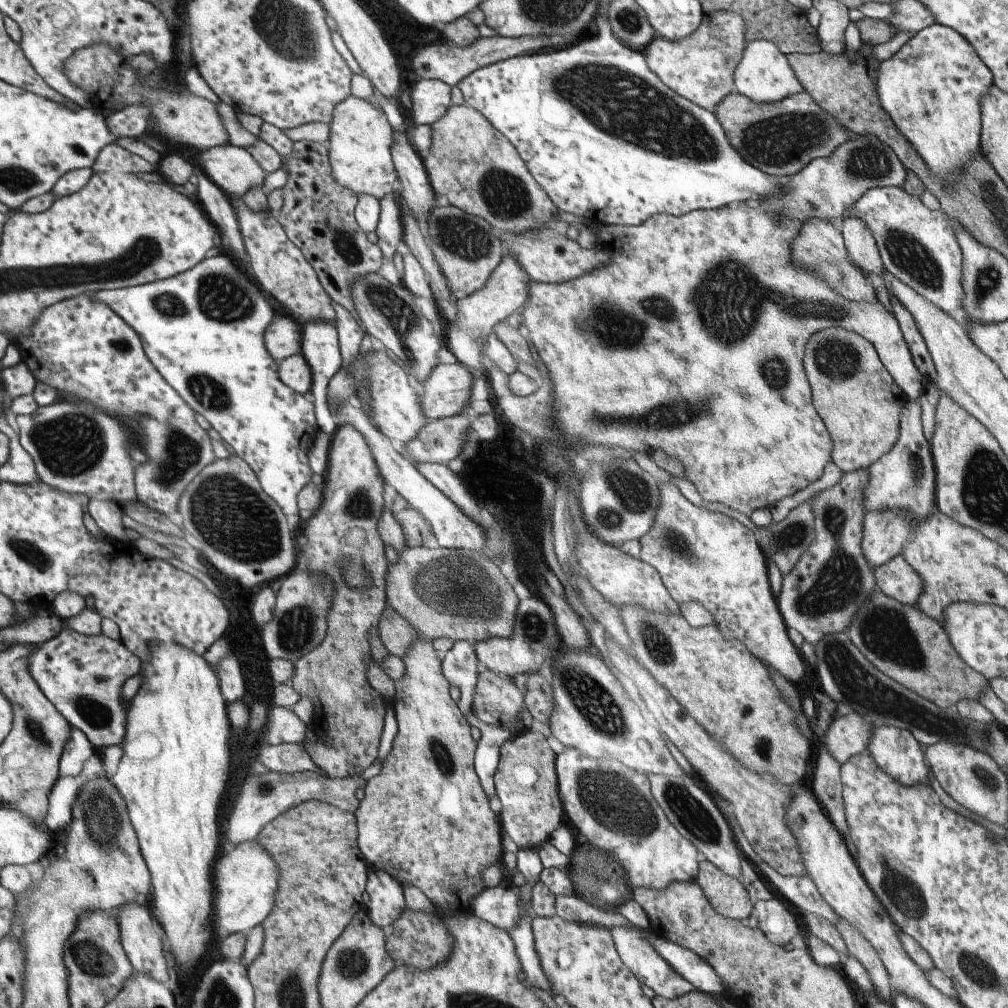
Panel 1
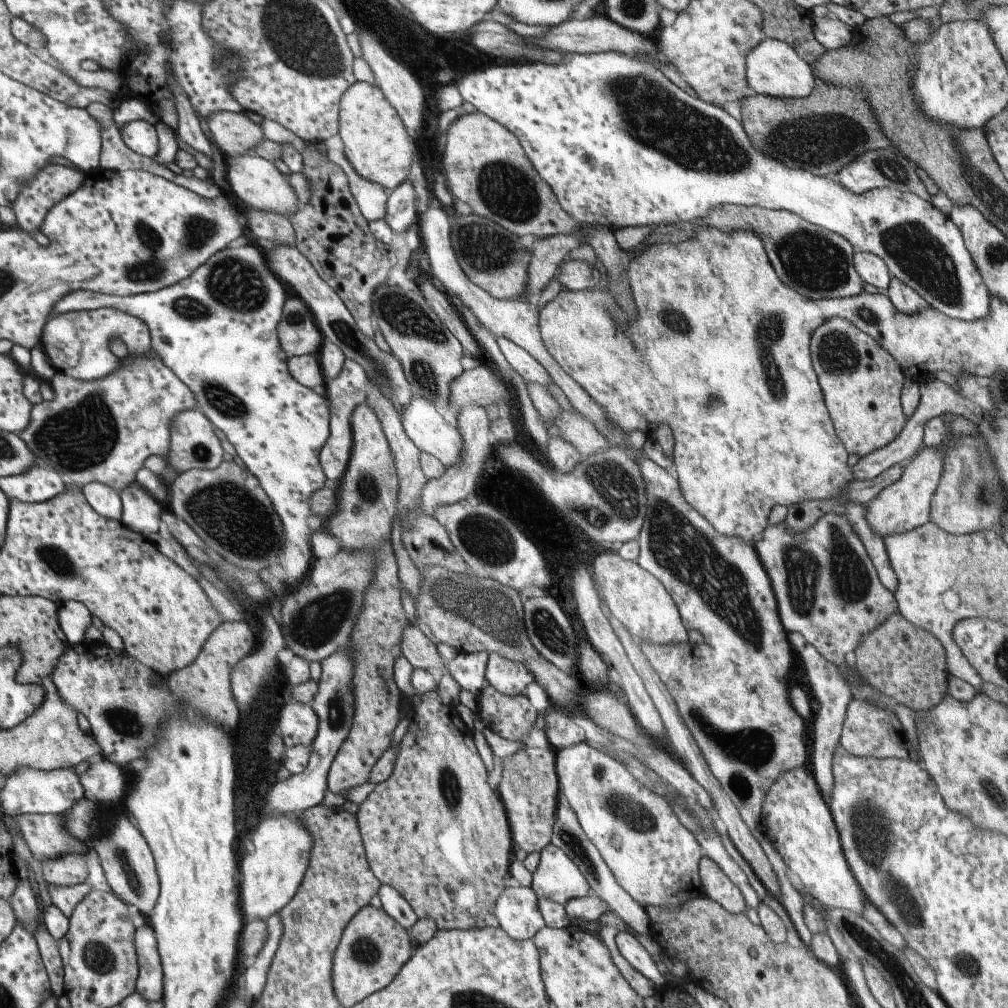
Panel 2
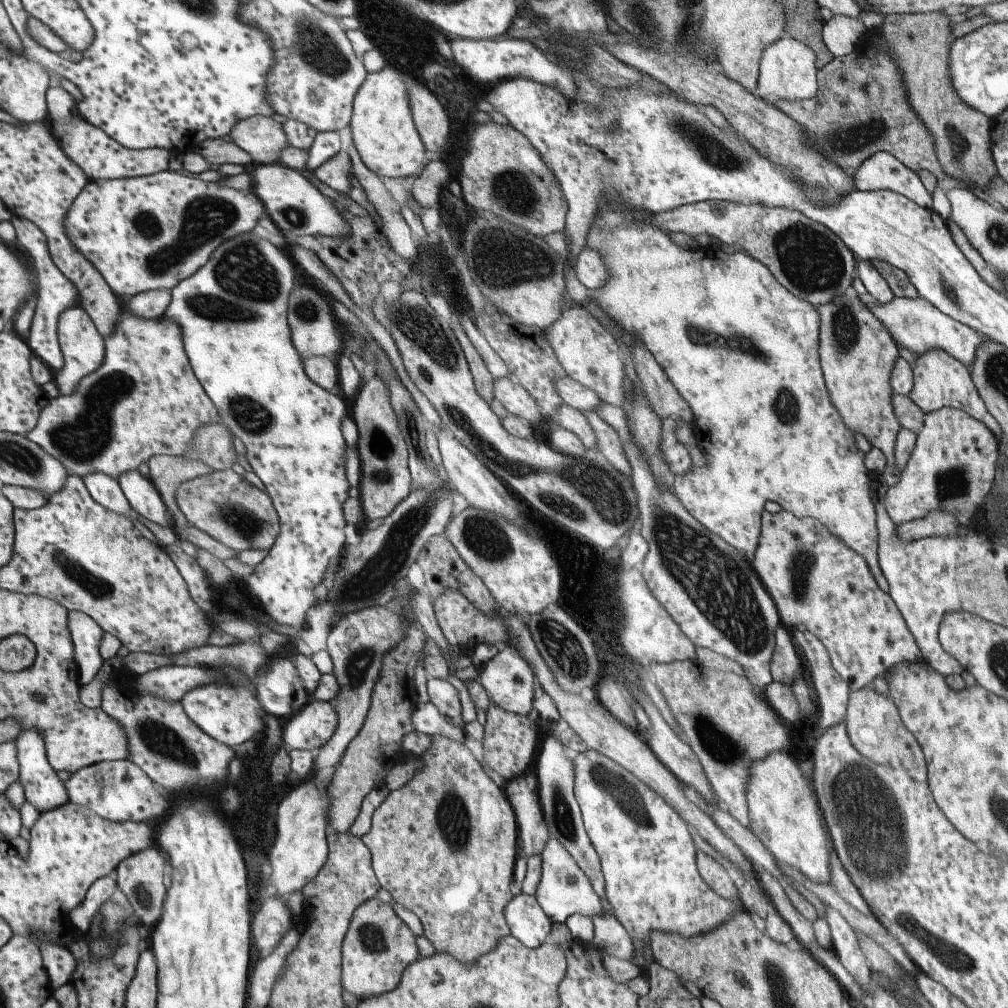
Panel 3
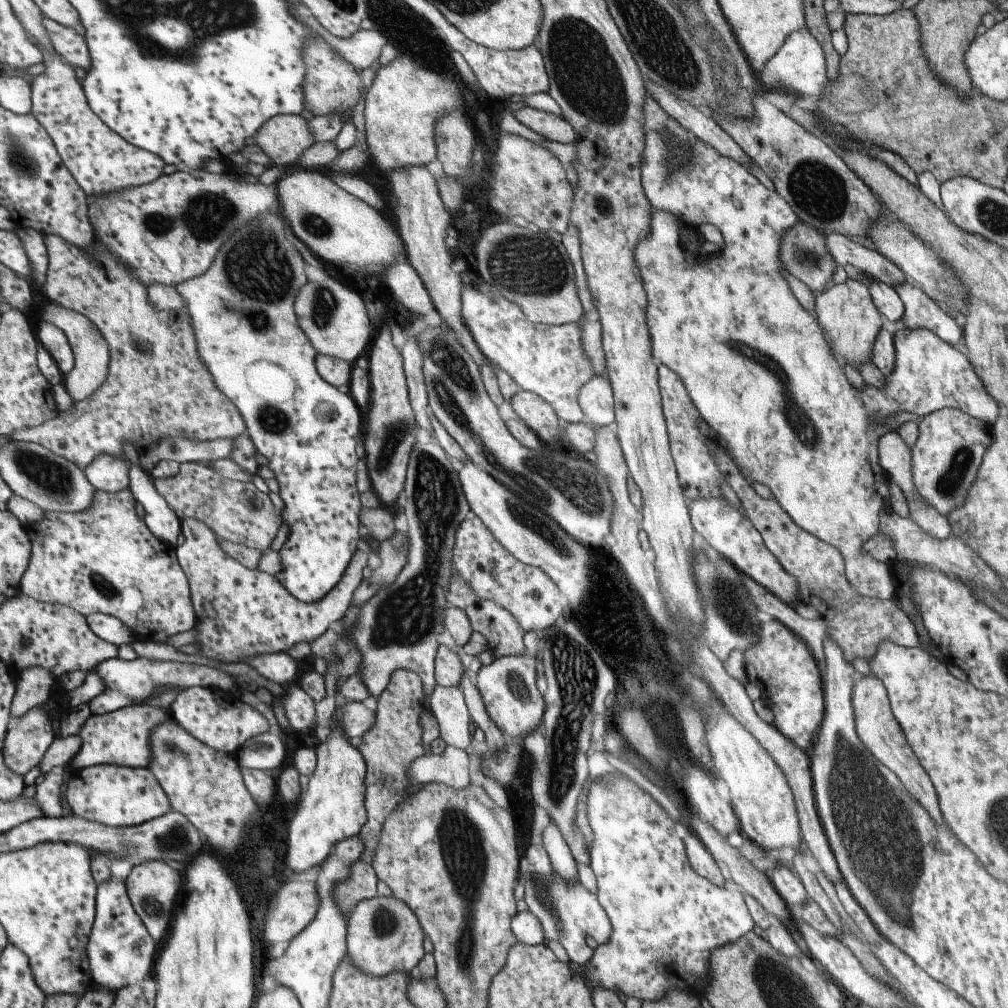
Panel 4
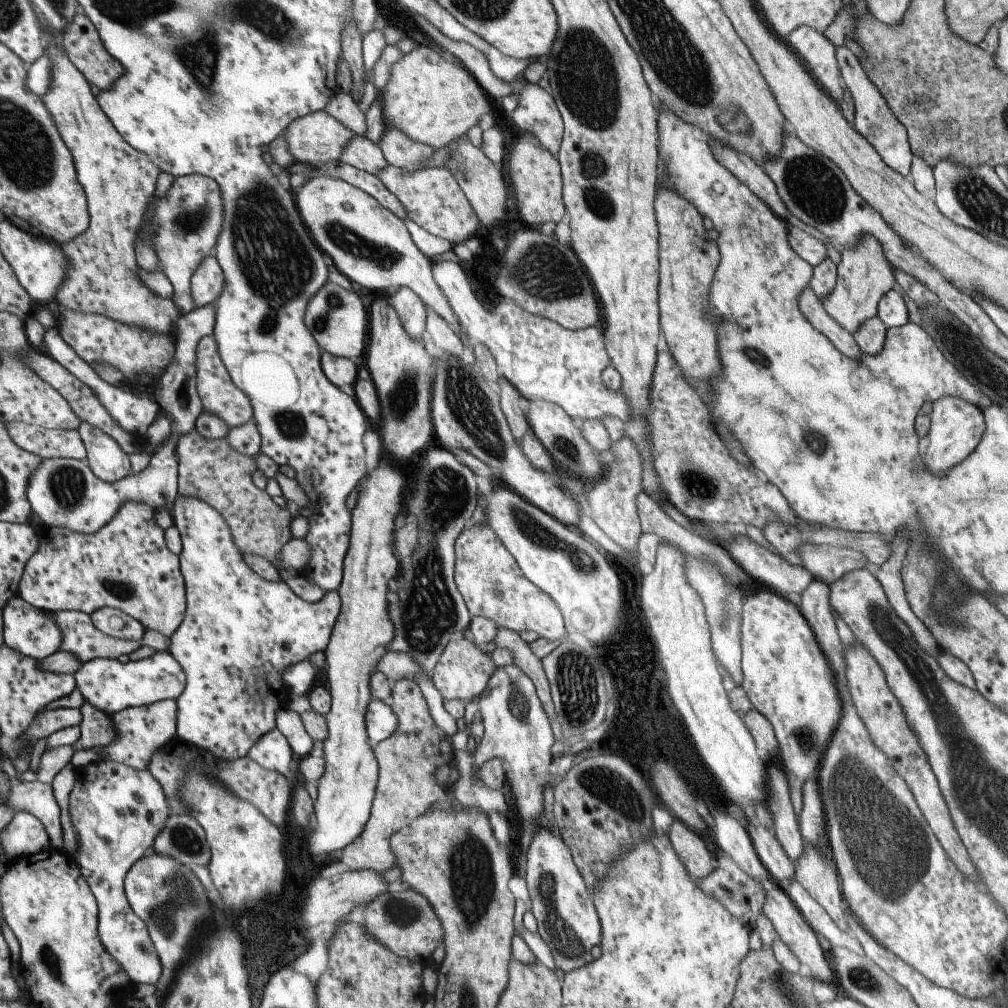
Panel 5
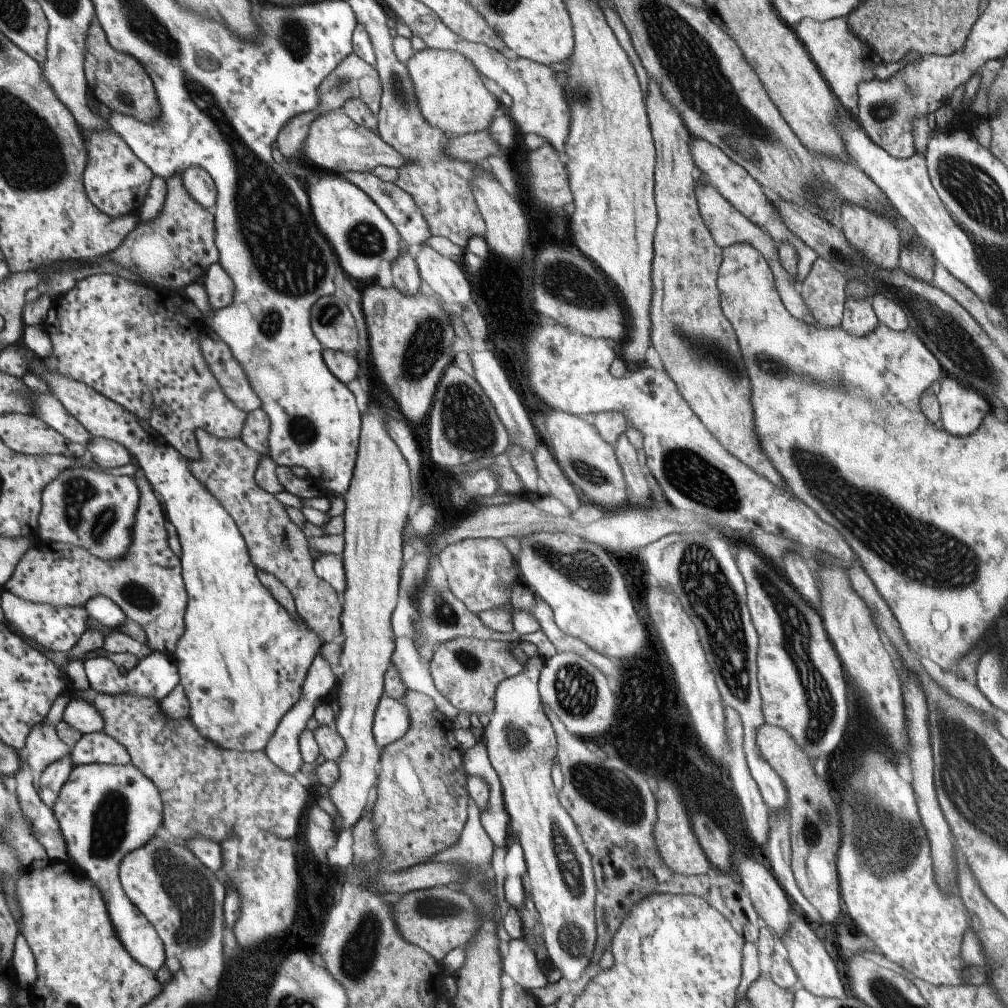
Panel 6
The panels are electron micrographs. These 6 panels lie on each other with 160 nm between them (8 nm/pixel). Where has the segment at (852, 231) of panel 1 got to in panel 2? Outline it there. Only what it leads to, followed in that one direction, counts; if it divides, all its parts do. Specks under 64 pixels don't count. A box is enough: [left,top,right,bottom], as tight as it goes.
[852,252,892,293]

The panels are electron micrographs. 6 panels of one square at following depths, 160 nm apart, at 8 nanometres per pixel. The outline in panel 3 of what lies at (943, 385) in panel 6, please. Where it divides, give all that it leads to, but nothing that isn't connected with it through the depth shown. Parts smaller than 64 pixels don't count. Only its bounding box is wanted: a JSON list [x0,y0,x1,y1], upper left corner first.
[882,407,997,528]

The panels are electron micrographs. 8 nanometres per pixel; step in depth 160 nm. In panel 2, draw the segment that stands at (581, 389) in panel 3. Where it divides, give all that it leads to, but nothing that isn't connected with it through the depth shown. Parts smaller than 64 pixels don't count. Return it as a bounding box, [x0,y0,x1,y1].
[495,337,554,388]

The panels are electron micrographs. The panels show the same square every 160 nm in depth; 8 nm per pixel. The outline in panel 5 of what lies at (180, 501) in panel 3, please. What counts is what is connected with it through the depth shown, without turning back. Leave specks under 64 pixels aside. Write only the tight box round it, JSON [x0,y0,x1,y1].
[178,429,329,603]

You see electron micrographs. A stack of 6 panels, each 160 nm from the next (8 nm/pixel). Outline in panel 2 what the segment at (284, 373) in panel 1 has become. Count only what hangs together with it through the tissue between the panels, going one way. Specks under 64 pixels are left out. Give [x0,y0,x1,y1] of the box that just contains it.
[289,354,326,395]

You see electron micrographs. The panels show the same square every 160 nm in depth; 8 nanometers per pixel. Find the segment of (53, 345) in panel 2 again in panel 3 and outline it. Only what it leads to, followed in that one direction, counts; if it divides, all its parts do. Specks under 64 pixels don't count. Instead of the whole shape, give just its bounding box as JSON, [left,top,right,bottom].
[55,289,173,395]

